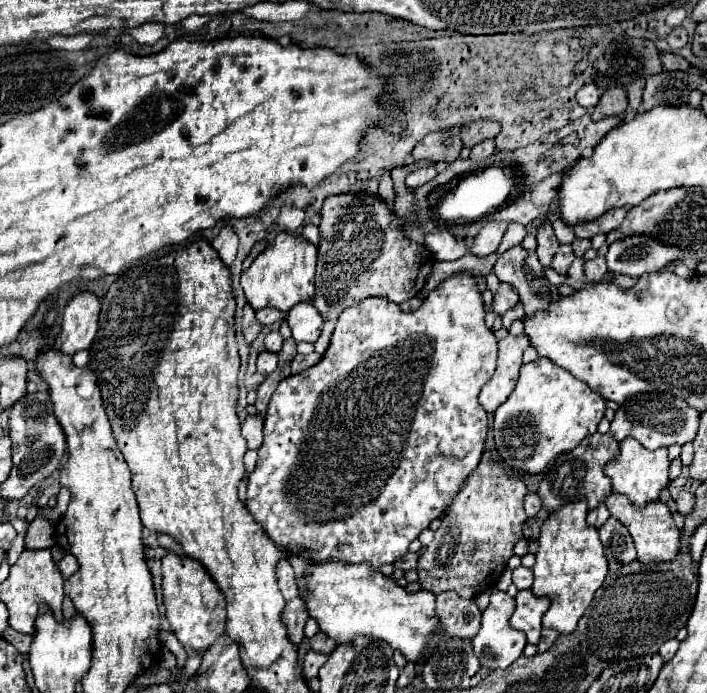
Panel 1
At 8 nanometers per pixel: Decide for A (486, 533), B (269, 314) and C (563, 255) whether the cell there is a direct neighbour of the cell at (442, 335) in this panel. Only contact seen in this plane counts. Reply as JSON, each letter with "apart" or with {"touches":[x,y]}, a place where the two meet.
{"A":{"touches":[462,483]},"B":"apart","C":"apart"}

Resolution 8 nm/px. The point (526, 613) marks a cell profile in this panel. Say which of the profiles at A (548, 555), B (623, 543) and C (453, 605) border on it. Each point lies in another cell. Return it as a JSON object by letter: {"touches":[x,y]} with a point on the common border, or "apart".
{"A":{"touches":[548,607]},"B":"apart","C":"apart"}

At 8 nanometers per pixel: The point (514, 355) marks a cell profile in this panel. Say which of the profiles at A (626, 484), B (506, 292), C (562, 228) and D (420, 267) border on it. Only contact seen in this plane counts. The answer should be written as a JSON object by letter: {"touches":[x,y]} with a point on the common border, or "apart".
{"A":"apart","B":"apart","C":"apart","D":"apart"}

